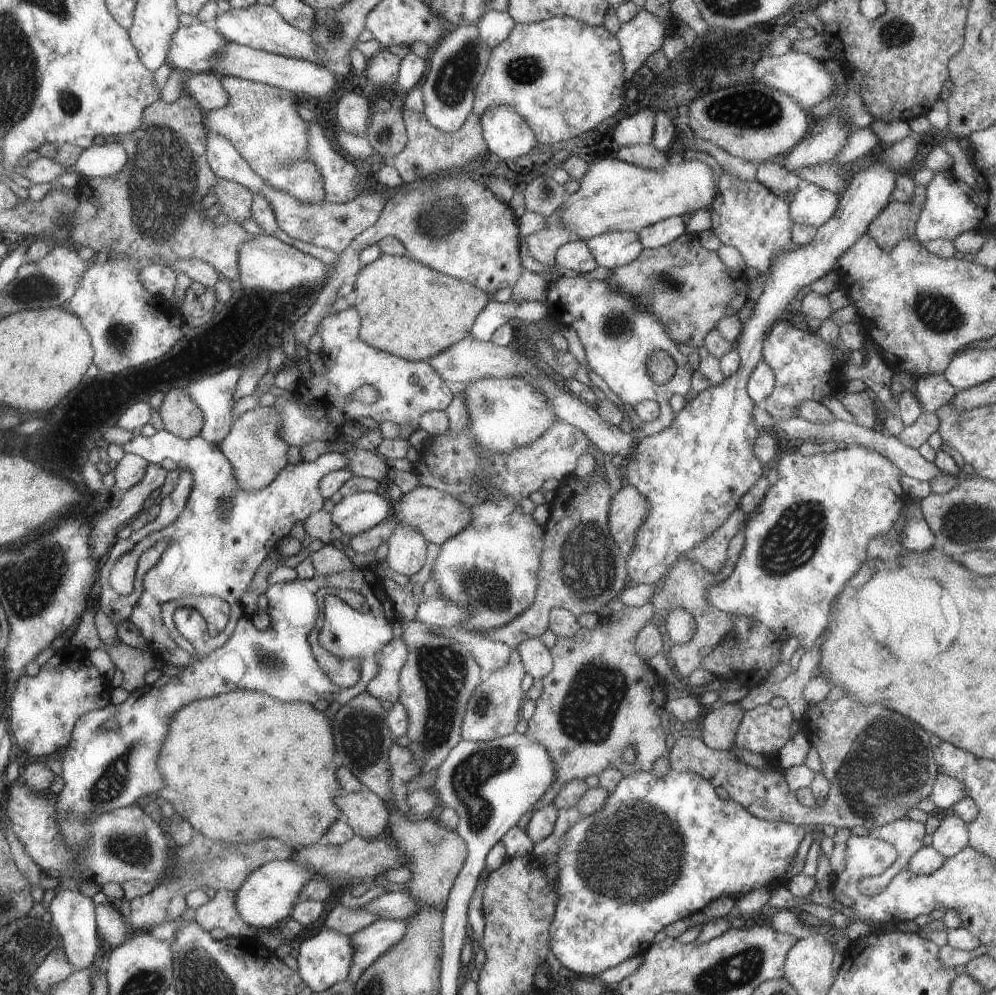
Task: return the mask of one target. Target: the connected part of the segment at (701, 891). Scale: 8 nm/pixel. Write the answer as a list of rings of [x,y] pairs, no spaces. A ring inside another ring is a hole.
[[[672,769],[665,776],[658,778],[651,771],[633,772],[618,783],[616,790],[609,795],[606,804],[598,812],[583,817],[578,824],[575,824],[567,832],[564,842],[561,844],[557,862],[554,864],[554,868],[551,867],[555,885],[559,892],[558,907],[555,910],[555,920],[551,927],[552,952],[564,966],[563,970],[573,972],[573,975],[578,978],[598,978],[600,973],[608,970],[608,968],[618,966],[633,956],[643,956],[648,947],[651,946],[654,936],[665,926],[701,911],[710,901],[722,895],[739,899],[751,890],[764,885],[772,889],[778,885],[788,884],[786,871],[806,833],[805,827],[790,823],[765,821],[755,817],[743,805],[736,804],[732,799],[729,799],[728,802],[720,800],[716,796],[714,786],[699,774],[678,772]]]

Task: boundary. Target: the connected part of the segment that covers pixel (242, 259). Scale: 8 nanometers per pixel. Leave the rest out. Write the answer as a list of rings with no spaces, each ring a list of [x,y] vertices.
[[[266,234],[253,235],[239,248],[239,280],[244,288],[258,288],[267,291],[286,292],[298,285],[324,286],[328,279],[329,266],[312,255],[286,246],[280,239]]]

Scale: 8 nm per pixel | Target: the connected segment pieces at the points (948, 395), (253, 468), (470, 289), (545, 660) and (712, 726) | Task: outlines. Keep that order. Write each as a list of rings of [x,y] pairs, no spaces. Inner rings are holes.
[[[930,374],[915,379],[912,390],[924,411],[935,413],[938,408],[950,404],[957,390],[944,375]]]
[[[274,405],[254,406],[242,413],[233,421],[231,431],[218,445],[224,456],[231,461],[236,482],[245,491],[256,492],[265,489],[281,472],[284,472],[288,464],[286,454],[290,450],[290,445],[281,435],[281,414]]]
[[[383,254],[373,263],[361,267],[354,281],[356,300],[353,307],[361,316],[359,335],[371,347],[409,361],[430,360],[435,354],[470,336],[475,320],[489,303],[483,289],[476,288],[468,281],[438,272],[410,256]]]
[[[532,637],[526,639],[517,646],[519,655],[523,656],[523,664],[534,679],[542,680],[552,672],[553,657],[552,651],[544,645],[542,639]]]
[[[724,703],[722,708],[706,714],[702,722],[702,740],[707,747],[717,751],[731,751],[738,725],[745,713],[738,703]]]

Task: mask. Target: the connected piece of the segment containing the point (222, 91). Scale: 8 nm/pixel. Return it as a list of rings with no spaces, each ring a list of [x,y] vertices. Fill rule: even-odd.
[[[214,72],[186,73],[183,88],[206,113],[227,105],[227,90],[222,86],[221,77]]]

